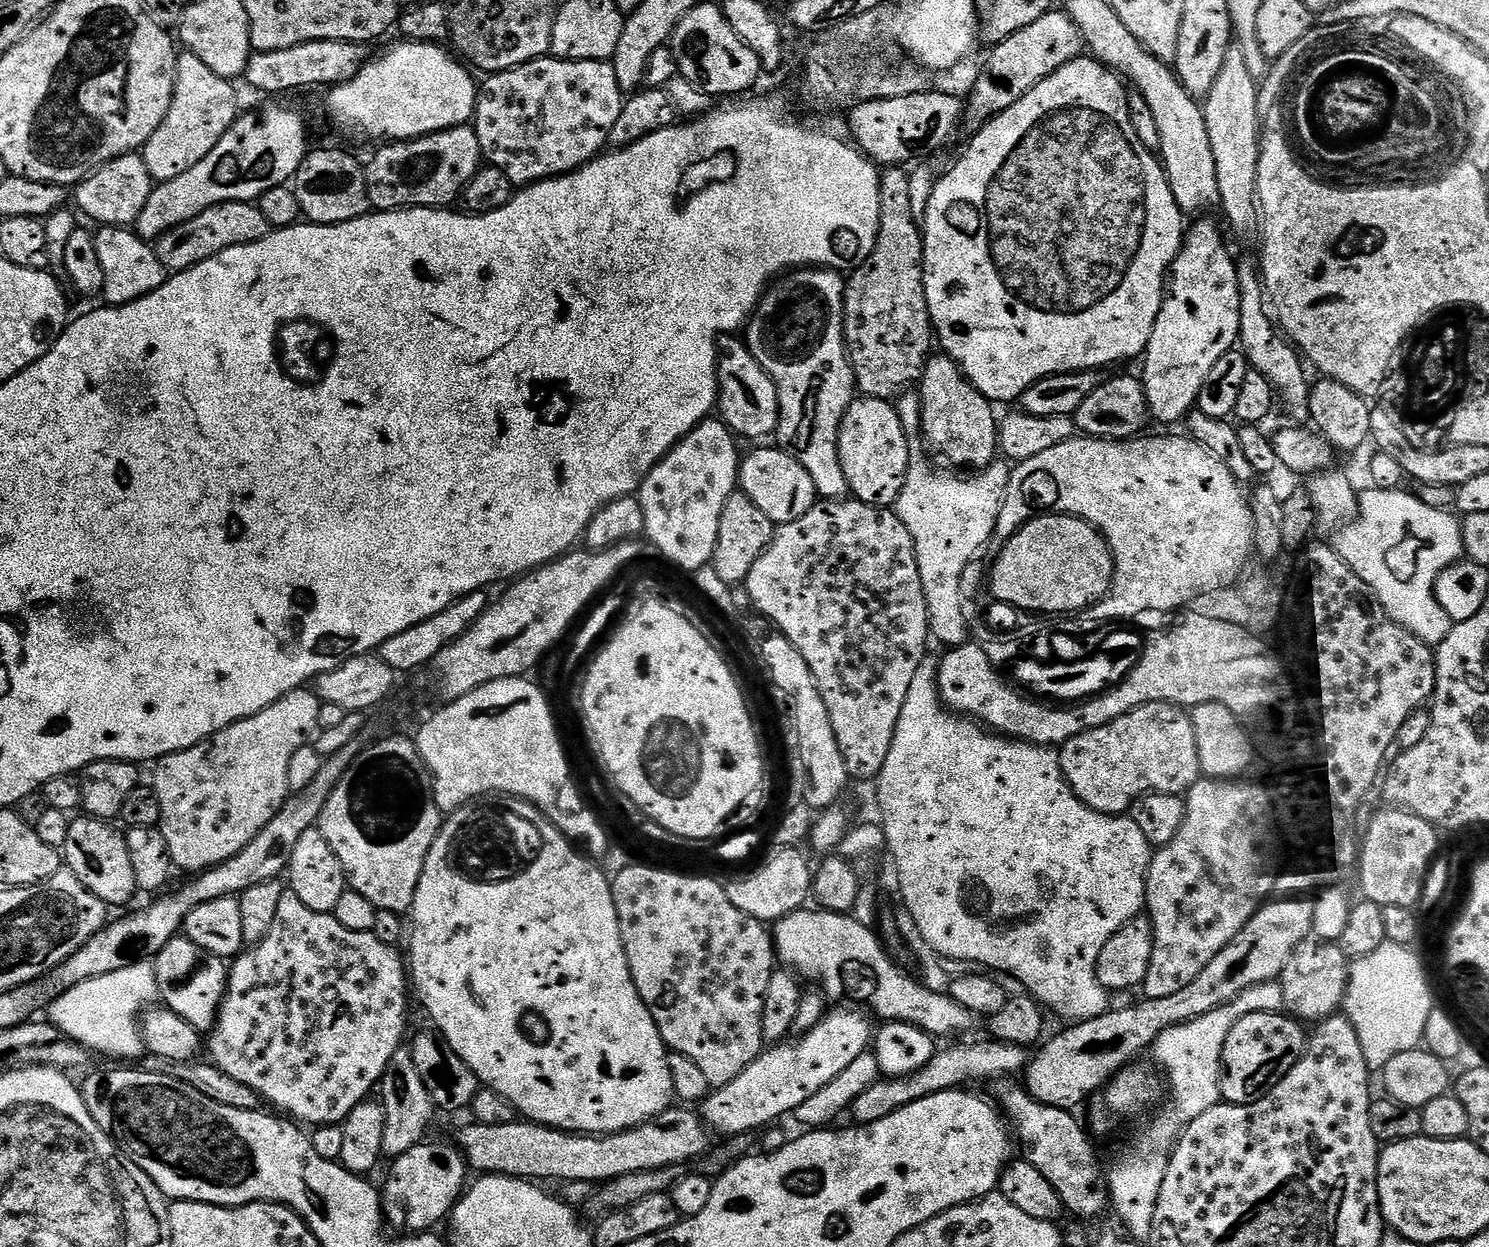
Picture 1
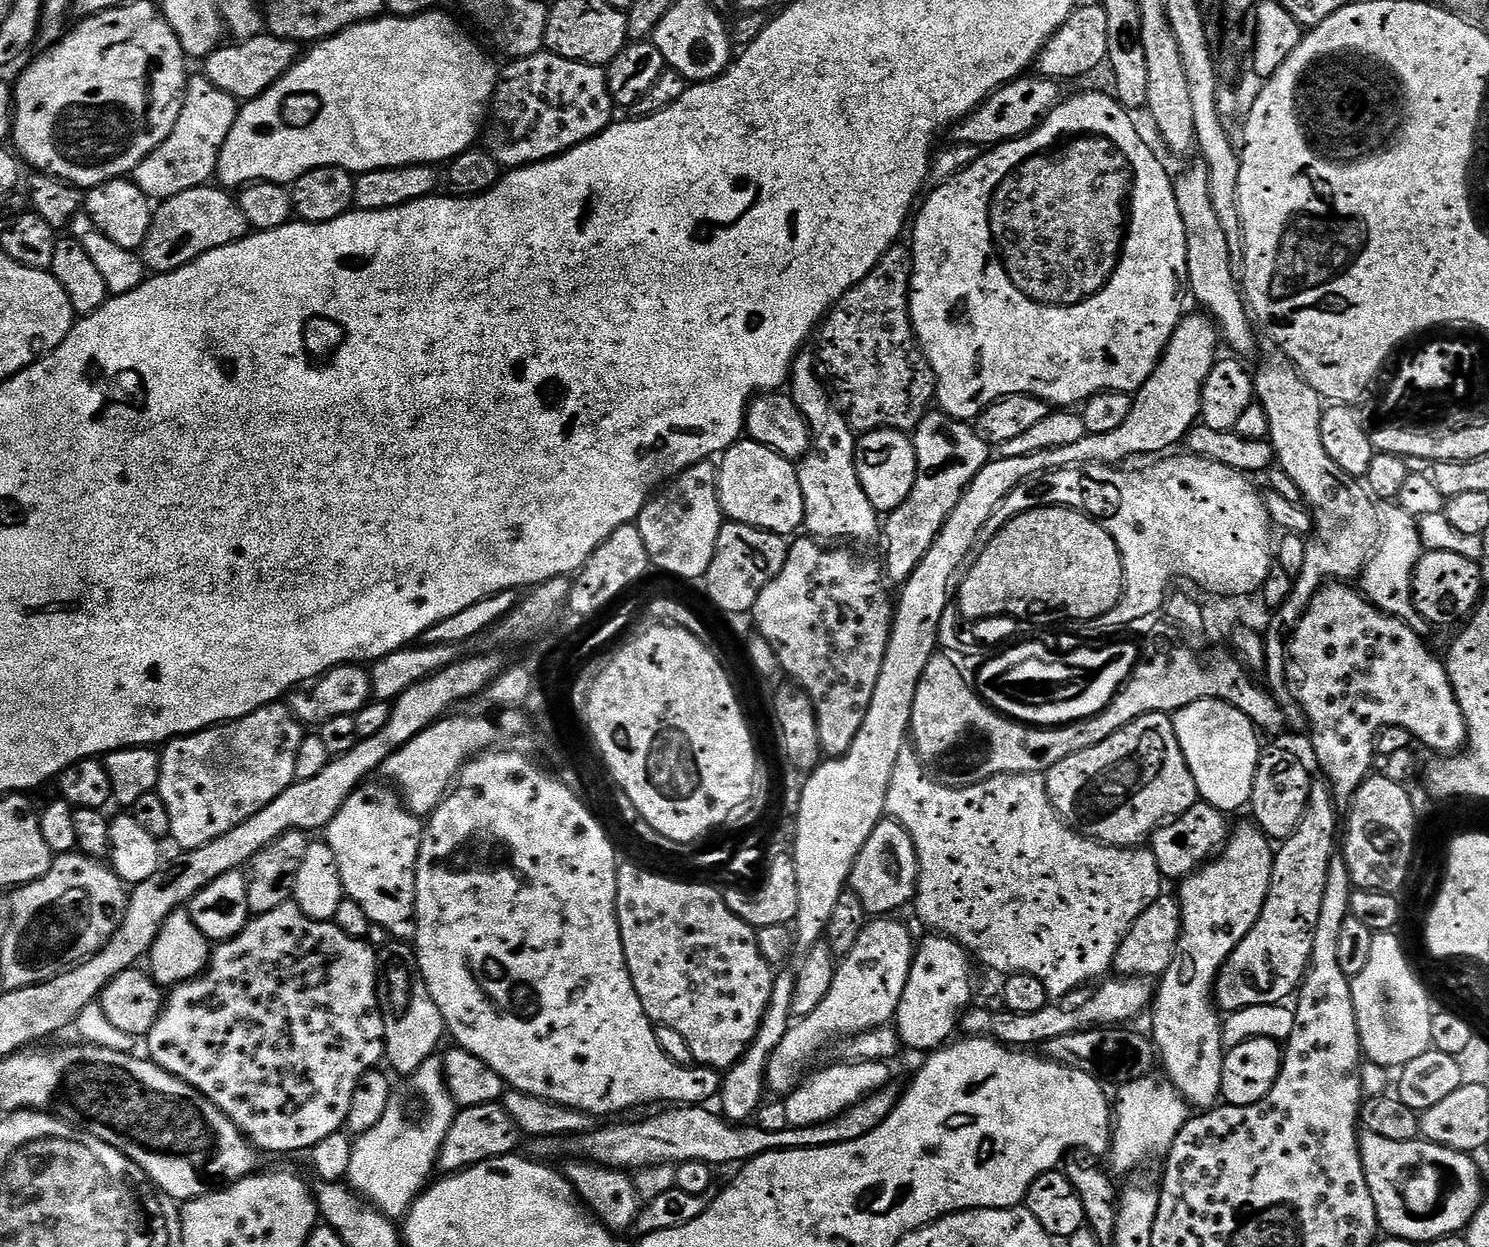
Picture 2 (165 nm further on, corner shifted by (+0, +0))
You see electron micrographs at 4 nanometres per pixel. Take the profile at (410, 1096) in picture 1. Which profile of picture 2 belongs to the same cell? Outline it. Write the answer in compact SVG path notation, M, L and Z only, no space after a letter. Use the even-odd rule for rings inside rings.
M389 941L377 953L379 962L379 1006L382 1010L384 1028L384 1055L394 1071L411 1076L422 1063L437 1053L447 1028L440 1009L430 997L429 988L420 976L416 953L411 945L403 941Z

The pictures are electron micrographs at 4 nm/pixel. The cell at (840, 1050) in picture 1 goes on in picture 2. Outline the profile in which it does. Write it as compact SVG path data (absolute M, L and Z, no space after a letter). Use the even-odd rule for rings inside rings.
M872 918L865 924L854 950L843 957L842 963L830 982L826 998L818 1002L818 1010L809 1016L801 1016L789 1027L786 1038L778 1042L778 1050L768 1063L766 1084L773 1093L787 1094L804 1079L809 1071L808 1063L819 1054L835 1036L851 1038L883 1028L895 1017L902 990L906 990L906 978L914 955L912 932L900 918Z

